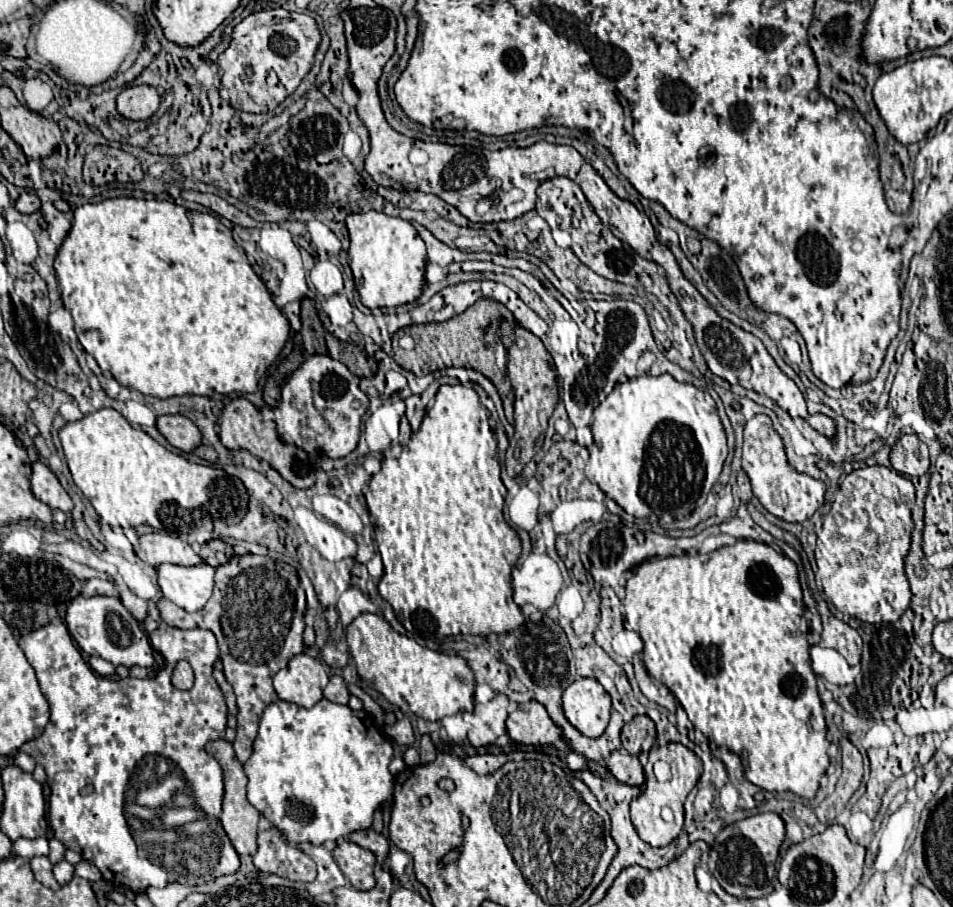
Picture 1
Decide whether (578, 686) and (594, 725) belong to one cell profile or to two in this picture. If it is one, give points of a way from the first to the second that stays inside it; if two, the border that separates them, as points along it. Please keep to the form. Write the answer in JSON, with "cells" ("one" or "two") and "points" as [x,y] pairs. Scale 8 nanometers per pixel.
{"cells":"one","points":[[588,706]]}

